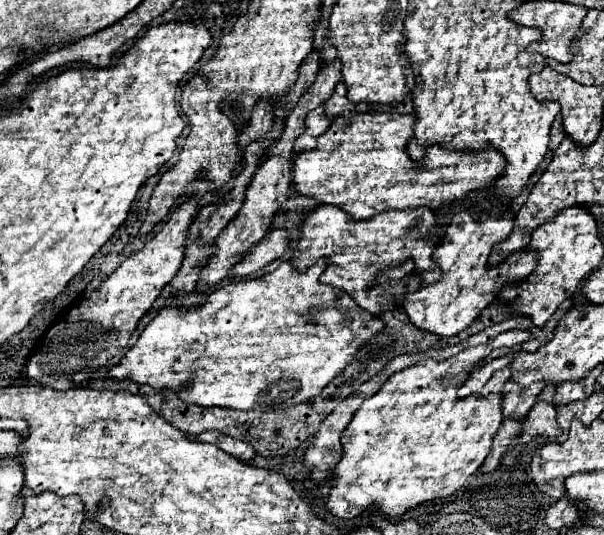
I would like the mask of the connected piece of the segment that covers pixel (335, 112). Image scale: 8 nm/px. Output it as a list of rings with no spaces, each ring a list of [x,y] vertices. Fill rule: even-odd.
[[[339,82],[335,86],[335,92],[333,96],[325,102],[325,116],[329,118],[329,122],[335,122],[339,116],[343,116],[345,112],[355,112],[355,114],[361,114],[361,112],[367,112],[367,104],[355,104],[351,100],[347,100],[345,96],[347,88],[343,82]]]

